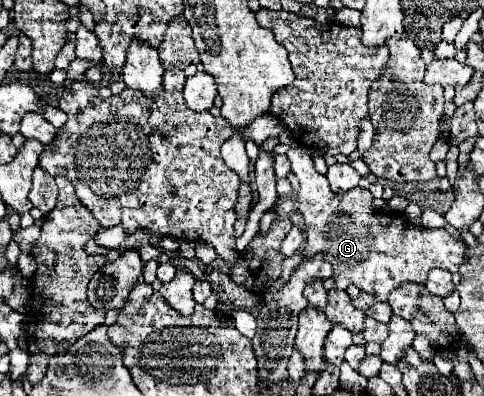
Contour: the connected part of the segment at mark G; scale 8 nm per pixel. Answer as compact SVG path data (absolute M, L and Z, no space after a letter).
M291 146L287 152L291 160L291 172L295 172L299 180L299 210L303 214L303 224L305 224L305 236L307 236L307 248L303 254L311 258L313 254L321 252L327 262L333 266L333 278L335 286L339 290L347 290L349 284L355 284L361 292L373 294L377 300L385 302L389 292L397 288L399 284L405 282L417 282L423 284L427 278L427 272L431 268L443 268L449 272L457 272L459 266L465 260L465 244L457 238L453 238L447 230L431 230L431 228L415 228L411 226L405 218L401 216L391 216L387 212L381 212L373 208L373 196L369 190L363 188L353 188L341 196L333 194L329 188L329 182L323 174L315 170L311 164L311 152L301 146Z

